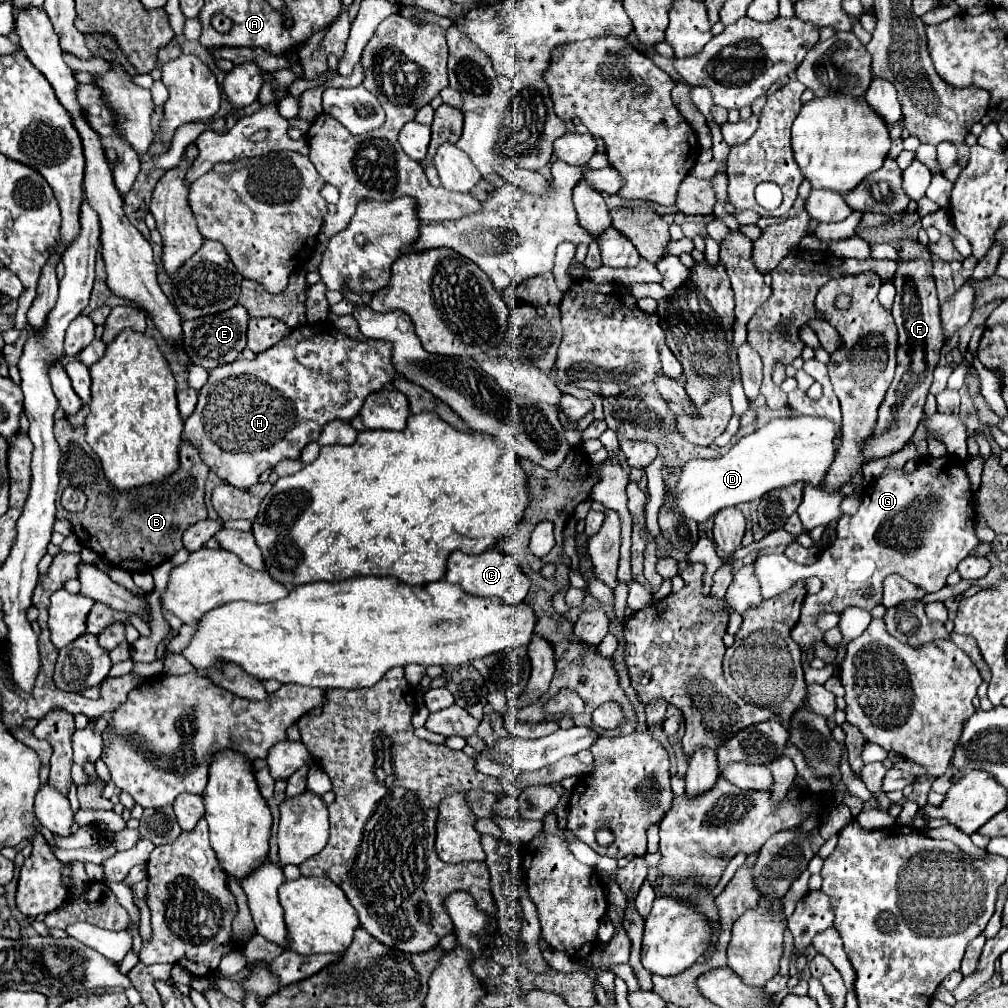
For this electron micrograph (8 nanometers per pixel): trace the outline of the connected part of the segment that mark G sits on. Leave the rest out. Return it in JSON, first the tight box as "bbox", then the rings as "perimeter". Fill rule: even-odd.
{"bbox":[755,456,981,648],"perimeter":[[[927,456],[921,460],[921,464],[913,472],[905,472],[905,468],[885,468],[883,474],[869,484],[863,494],[861,494],[861,506],[857,514],[849,518],[841,518],[837,522],[837,540],[831,544],[827,550],[831,558],[817,560],[811,566],[797,566],[793,560],[783,556],[781,552],[759,552],[757,554],[757,564],[755,564],[755,574],[761,584],[761,596],[771,598],[779,594],[781,590],[793,586],[793,582],[809,576],[819,576],[823,580],[823,590],[807,596],[805,604],[801,608],[801,620],[793,628],[791,636],[797,644],[811,648],[815,646],[815,640],[823,640],[823,632],[815,626],[815,616],[821,612],[843,612],[847,606],[861,606],[871,610],[881,602],[881,588],[883,580],[887,574],[901,574],[905,580],[913,582],[917,588],[923,588],[925,592],[937,592],[941,590],[947,582],[947,576],[957,568],[957,564],[967,558],[979,544],[981,540],[977,538],[975,532],[975,500],[969,484],[969,476],[965,472],[965,466],[953,458],[953,456],[943,456],[943,458],[931,458]]]}

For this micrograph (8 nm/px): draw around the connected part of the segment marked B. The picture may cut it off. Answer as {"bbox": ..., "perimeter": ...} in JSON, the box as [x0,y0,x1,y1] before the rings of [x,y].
{"bbox":[55,420,207,572],"perimeter":[[[55,420],[55,438],[59,442],[61,448],[61,484],[59,484],[59,494],[67,488],[79,488],[85,492],[87,496],[87,506],[83,512],[69,512],[65,510],[61,504],[57,504],[57,518],[67,518],[73,524],[73,532],[79,538],[79,542],[83,546],[89,546],[91,550],[95,550],[103,560],[107,560],[111,566],[115,568],[123,568],[127,572],[139,572],[139,570],[153,570],[155,566],[159,566],[163,560],[169,560],[175,550],[179,550],[181,544],[181,536],[183,530],[189,524],[195,524],[201,518],[207,518],[207,508],[203,502],[205,496],[205,478],[207,478],[207,468],[201,462],[197,450],[191,444],[181,444],[179,446],[179,468],[177,472],[173,472],[171,476],[167,476],[161,482],[153,482],[141,488],[133,488],[131,492],[125,490],[115,490],[111,486],[111,482],[105,478],[101,462],[97,458],[97,454],[91,450],[91,446],[85,442],[85,428],[71,428],[67,420]]]}

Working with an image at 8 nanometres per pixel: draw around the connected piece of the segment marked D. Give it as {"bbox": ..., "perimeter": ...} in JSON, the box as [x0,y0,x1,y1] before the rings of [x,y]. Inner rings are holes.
{"bbox":[671,416,835,522],"perimeter":[[[797,416],[797,418],[775,418],[771,420],[767,426],[755,430],[753,434],[741,438],[725,456],[721,458],[713,458],[713,460],[689,460],[683,466],[681,478],[677,482],[675,488],[671,488],[671,494],[677,500],[679,512],[685,518],[691,518],[695,522],[707,520],[709,516],[713,516],[715,512],[719,512],[721,508],[729,508],[729,506],[737,506],[743,502],[751,502],[751,500],[759,500],[765,492],[773,490],[773,488],[785,488],[789,484],[795,482],[811,482],[811,484],[819,484],[831,462],[833,462],[833,438],[835,438],[835,426],[831,424],[829,418],[815,418],[815,416]]]}

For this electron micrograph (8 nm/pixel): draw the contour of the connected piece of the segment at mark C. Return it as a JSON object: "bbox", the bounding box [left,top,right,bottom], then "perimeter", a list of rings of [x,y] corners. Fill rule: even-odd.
{"bbox":[445,550,531,606],"perimeter":[[[459,550],[453,552],[447,562],[445,580],[451,584],[459,584],[471,596],[501,598],[503,602],[507,602],[511,606],[521,604],[527,596],[529,586],[531,586],[529,578],[523,574],[523,570],[517,566],[517,562],[509,554],[501,554],[497,550],[487,550],[481,556],[467,556]]]}

